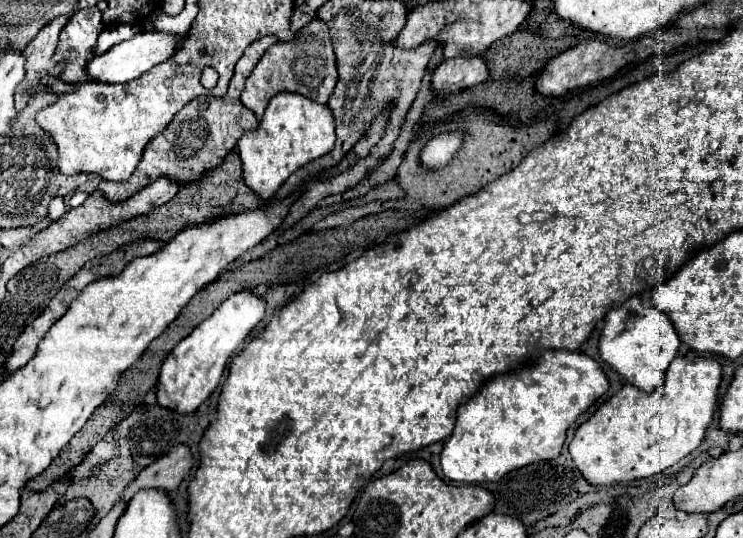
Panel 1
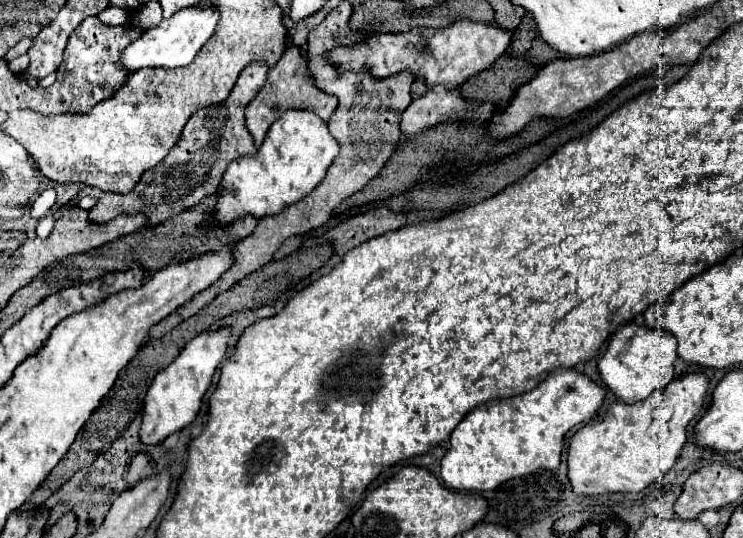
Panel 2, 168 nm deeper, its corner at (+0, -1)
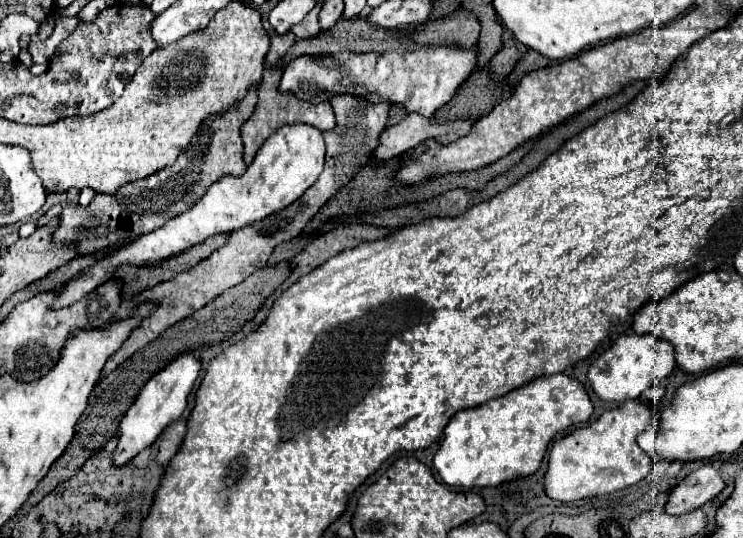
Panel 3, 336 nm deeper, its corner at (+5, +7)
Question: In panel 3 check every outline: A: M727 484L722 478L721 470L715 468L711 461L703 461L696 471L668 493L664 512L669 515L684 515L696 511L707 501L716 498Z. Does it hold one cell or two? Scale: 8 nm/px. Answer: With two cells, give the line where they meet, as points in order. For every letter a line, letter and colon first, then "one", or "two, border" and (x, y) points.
A: one

